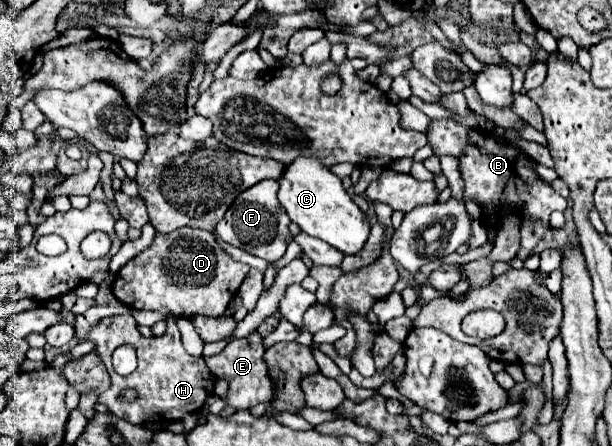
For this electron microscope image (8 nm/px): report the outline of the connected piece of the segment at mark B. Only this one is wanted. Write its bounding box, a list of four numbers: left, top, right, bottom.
[426,118,566,260]

